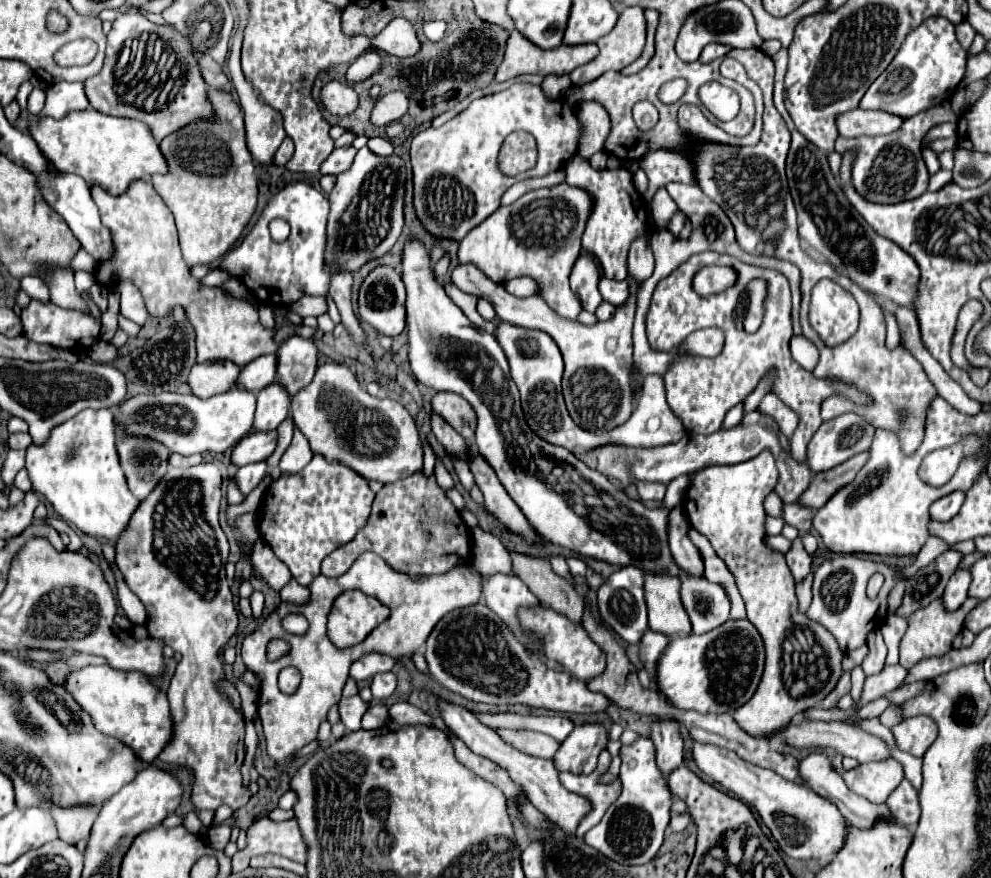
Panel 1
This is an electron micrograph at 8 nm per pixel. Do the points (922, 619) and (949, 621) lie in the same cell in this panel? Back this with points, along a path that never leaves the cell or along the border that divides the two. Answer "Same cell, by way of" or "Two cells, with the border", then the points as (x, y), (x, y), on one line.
Same cell, by way of (935, 624)

